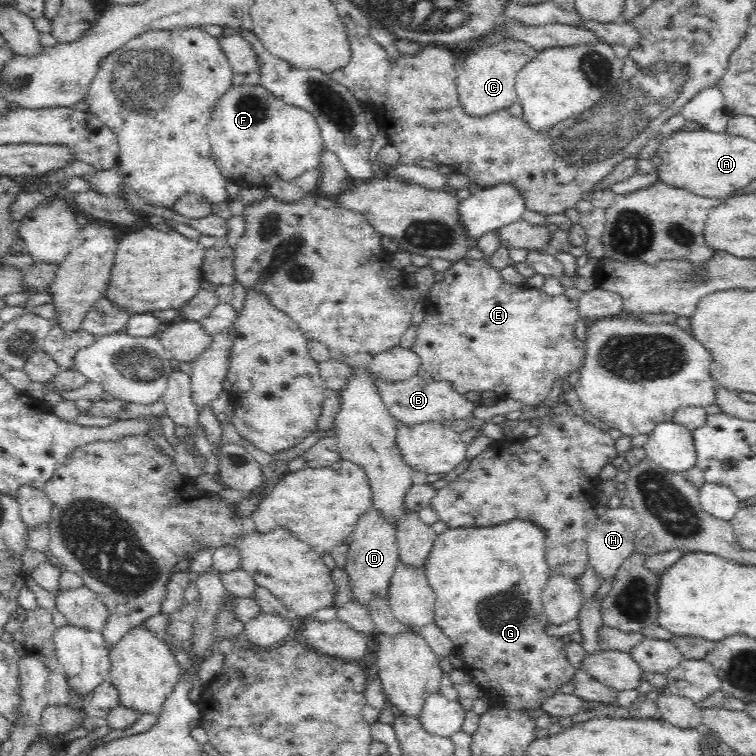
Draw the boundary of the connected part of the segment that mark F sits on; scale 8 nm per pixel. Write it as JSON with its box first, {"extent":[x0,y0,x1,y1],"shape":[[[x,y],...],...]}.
{"extent":[207,84,325,188],"shape":[[[261,84],[230,88],[211,110],[207,131],[214,164],[227,180],[242,188],[268,188],[278,180],[294,180],[308,170],[319,169],[325,148],[315,116],[286,104]]]}

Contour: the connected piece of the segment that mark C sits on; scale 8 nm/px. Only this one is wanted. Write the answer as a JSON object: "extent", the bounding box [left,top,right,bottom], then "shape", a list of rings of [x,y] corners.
{"extent":[456,39,538,116],"shape":[[[506,39],[494,43],[492,46],[482,46],[469,54],[465,61],[460,62],[456,76],[459,103],[462,105],[464,112],[470,116],[488,116],[488,114],[494,114],[494,112],[498,112],[498,110],[510,108],[510,106],[517,101],[515,78],[518,72],[520,72],[528,62],[534,60],[534,58],[538,56],[538,53],[536,49],[530,47],[528,43],[524,43],[522,40]]]}

